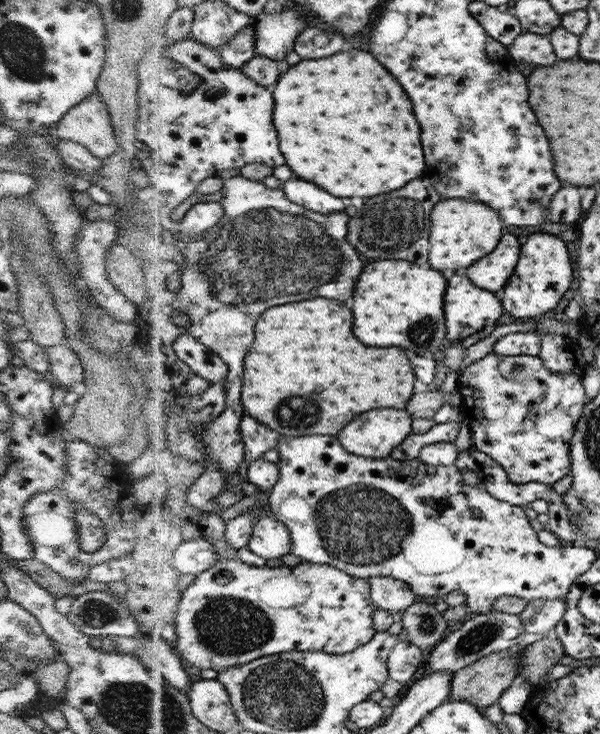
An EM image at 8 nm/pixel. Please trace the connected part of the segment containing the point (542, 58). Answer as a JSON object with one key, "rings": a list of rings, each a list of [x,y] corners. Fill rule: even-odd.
{"rings":[[[523,32],[508,47],[512,58],[518,63],[530,63],[534,66],[550,66],[556,62],[554,49],[547,35]]]}

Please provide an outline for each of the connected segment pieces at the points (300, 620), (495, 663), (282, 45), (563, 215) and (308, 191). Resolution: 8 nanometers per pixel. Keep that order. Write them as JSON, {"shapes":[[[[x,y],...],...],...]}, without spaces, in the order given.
{"shapes":[[[[239,558],[234,560],[221,559],[211,570],[197,576],[197,579],[184,592],[184,598],[180,603],[177,625],[172,629],[171,637],[176,650],[186,662],[196,668],[212,668],[219,673],[235,666],[254,662],[262,657],[273,654],[288,653],[292,651],[324,651],[330,654],[348,654],[366,646],[378,633],[375,628],[375,616],[379,607],[372,593],[372,584],[368,579],[358,578],[328,564],[313,564],[301,562],[296,566],[282,566],[281,568],[270,568],[270,566],[256,566],[244,564]]],[[[520,642],[513,645],[511,648],[500,652],[492,652],[474,662],[472,665],[465,666],[457,670],[452,678],[452,686],[450,686],[450,696],[448,700],[461,700],[462,702],[471,702],[474,706],[478,706],[479,710],[484,710],[488,706],[492,706],[503,697],[503,693],[507,691],[508,687],[518,677],[521,662],[525,660],[523,650],[528,645]]],[[[288,9],[283,10],[276,15],[263,12],[260,16],[256,16],[252,25],[254,25],[259,32],[259,46],[257,46],[257,54],[266,55],[268,58],[276,59],[276,62],[280,62],[280,64],[286,63],[288,52],[295,50],[297,38],[308,28],[308,20],[305,19],[306,14],[307,13],[304,14],[303,19],[302,15],[298,15],[296,9]]],[[[565,184],[563,189],[552,198],[552,206],[548,206],[545,218],[550,222],[574,222],[582,216],[580,208],[580,192],[578,188]]],[[[292,180],[292,182],[285,183],[283,189],[292,201],[308,209],[324,212],[324,214],[346,210],[346,202],[342,198],[328,194],[324,188],[318,188],[314,182]]]]}

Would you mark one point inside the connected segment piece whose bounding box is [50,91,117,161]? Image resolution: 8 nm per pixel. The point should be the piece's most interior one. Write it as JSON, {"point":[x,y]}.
{"point":[89,123]}

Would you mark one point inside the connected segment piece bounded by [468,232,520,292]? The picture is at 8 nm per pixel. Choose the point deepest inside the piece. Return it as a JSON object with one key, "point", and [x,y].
{"point":[493,272]}

